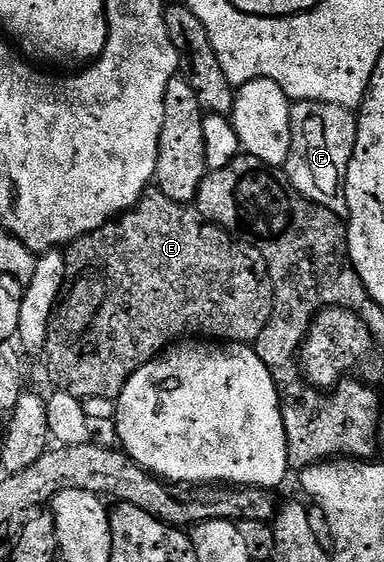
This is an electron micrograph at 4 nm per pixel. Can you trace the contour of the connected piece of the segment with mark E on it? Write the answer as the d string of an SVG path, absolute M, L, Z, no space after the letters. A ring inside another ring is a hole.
M155 190L144 195L143 199L128 211L122 218L108 223L95 232L88 232L86 236L72 240L66 249L67 278L59 294L59 303L51 312L51 321L47 331L47 376L56 384L55 388L65 395L73 395L82 402L88 400L114 401L123 393L127 380L141 366L145 366L156 358L162 357L168 348L184 338L202 338L207 342L230 342L233 344L250 345L262 334L268 324L272 323L277 289L273 283L272 273L267 273L267 264L256 245L243 238L236 238L226 228L210 223L192 210L188 205L178 204L168 198L165 193Z

